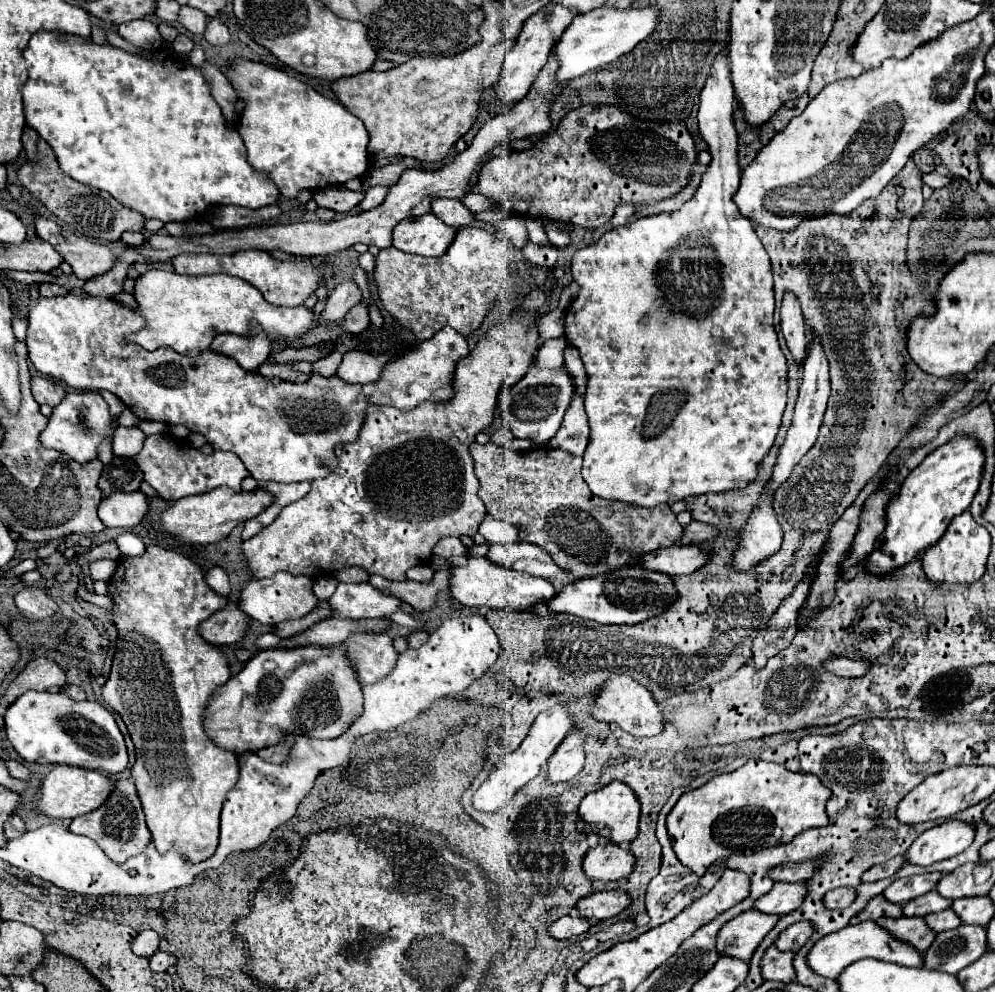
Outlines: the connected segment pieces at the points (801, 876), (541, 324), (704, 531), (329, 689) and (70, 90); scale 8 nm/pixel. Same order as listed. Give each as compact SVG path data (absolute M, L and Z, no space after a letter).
M785 863L785 865L777 865L769 871L769 879L773 879L775 883L785 881L785 883L799 883L799 881L807 881L811 877L811 871L815 871L815 867L811 867L811 863Z
M553 309L551 313L541 315L537 321L537 327L539 327L539 343L551 337L561 337L563 335L563 311Z
M691 521L689 527L685 527L683 539L679 545L687 545L687 543L705 543L715 539L715 535L719 535L717 527L709 525L709 523L701 523L701 521Z
M343 645L337 647L303 647L303 651L287 649L267 649L255 655L237 675L233 675L223 687L213 695L213 701L207 707L207 733L219 743L219 747L233 749L235 753L259 751L263 747L279 743L279 733L295 733L307 737L333 739L343 733L343 727L351 723L351 715L359 715L363 705L363 693L355 671L347 659Z
M37 31L27 49L23 51L23 57L27 61L29 67L29 79L23 87L23 103L25 103L25 117L27 117L27 125L31 129L35 129L55 151L59 167L63 169L63 173L67 173L71 179L85 183L89 187L107 191L109 195L113 195L119 203L123 203L129 209L135 209L139 213L143 213L145 217L153 217L153 219L161 219L163 223L171 223L171 221L191 221L201 217L207 207L215 207L215 205L237 205L237 207L247 207L247 209L261 209L265 205L271 205L279 199L279 189L277 185L267 177L265 171L255 171L245 157L245 145L239 133L235 133L235 129L227 129L225 117L221 113L221 107L215 103L209 83L201 71L201 67L191 67L191 65L179 65L177 63L177 55L173 55L175 59L161 59L161 67L155 67L155 59L147 59L143 55L137 53L127 53L115 45L97 45L91 39L79 37L79 35L59 35L57 31Z

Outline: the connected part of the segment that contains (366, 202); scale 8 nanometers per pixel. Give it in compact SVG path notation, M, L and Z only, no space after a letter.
M385 185L369 187L369 191L365 193L365 199L359 203L359 205L361 205L361 209L363 209L363 211L369 211L369 209L379 207L379 205L385 201L387 193L389 193L389 187L385 187Z

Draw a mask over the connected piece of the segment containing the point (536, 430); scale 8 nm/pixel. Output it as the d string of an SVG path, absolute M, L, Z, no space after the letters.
M531 365L527 375L515 387L503 389L499 397L499 413L505 415L505 423L509 423L517 439L529 439L539 445L545 445L559 429L559 423L563 421L569 401L571 401L571 377L567 375L565 367L537 369L535 365Z

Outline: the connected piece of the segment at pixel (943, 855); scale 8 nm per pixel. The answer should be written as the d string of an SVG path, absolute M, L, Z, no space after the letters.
M947 821L935 825L913 841L907 851L907 863L929 867L937 861L945 861L965 851L971 845L973 837L973 825L965 825L961 821Z

